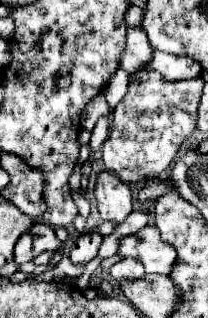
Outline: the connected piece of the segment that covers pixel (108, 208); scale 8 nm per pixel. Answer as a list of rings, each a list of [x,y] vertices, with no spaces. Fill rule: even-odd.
[[[102,171],[94,189],[100,217],[112,223],[122,223],[134,211],[134,197],[128,185],[124,185],[114,175]]]

